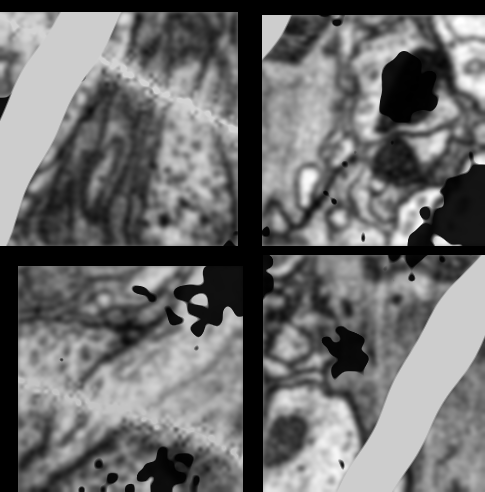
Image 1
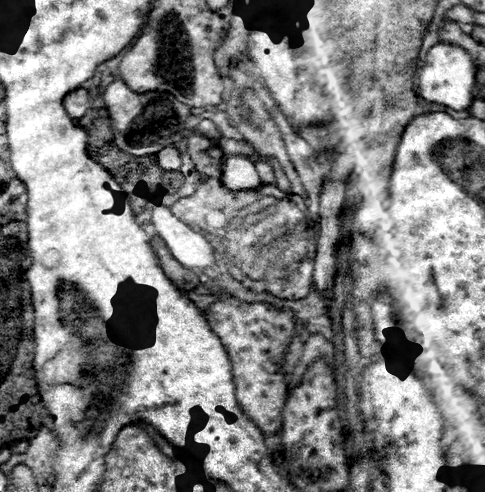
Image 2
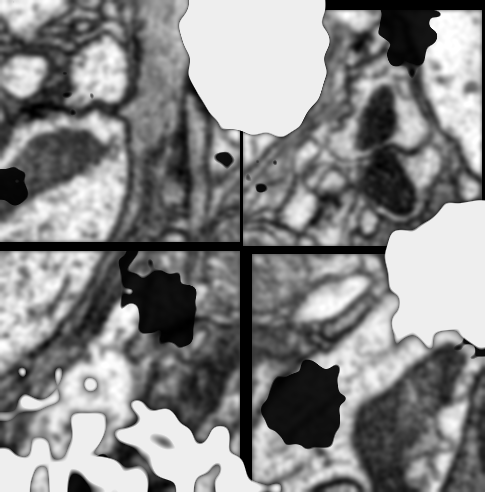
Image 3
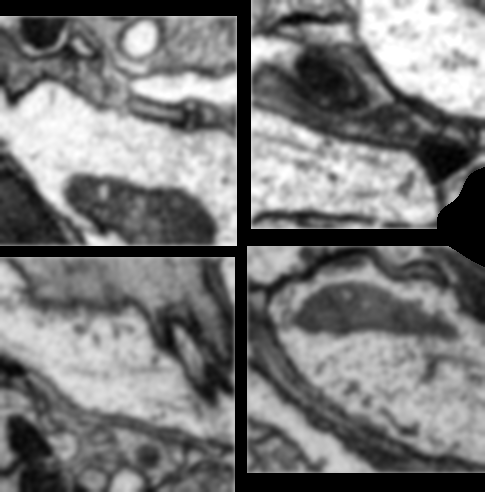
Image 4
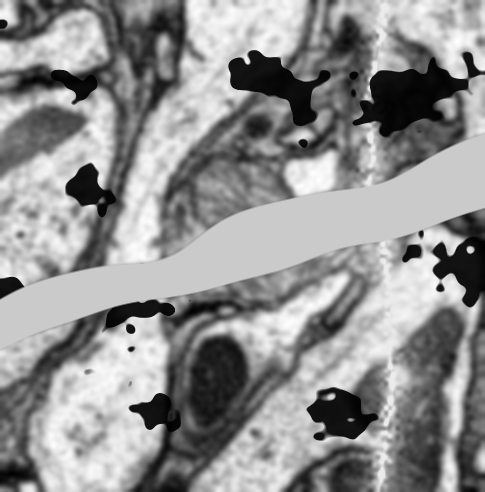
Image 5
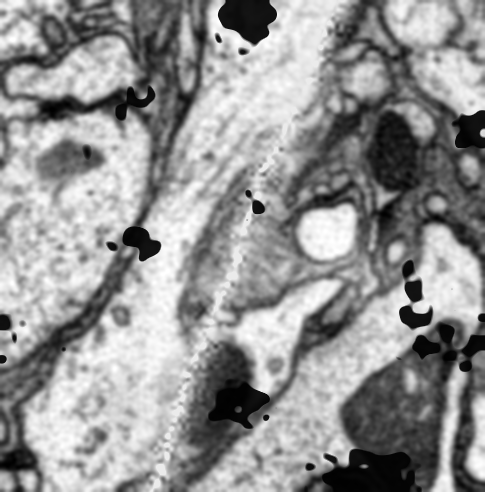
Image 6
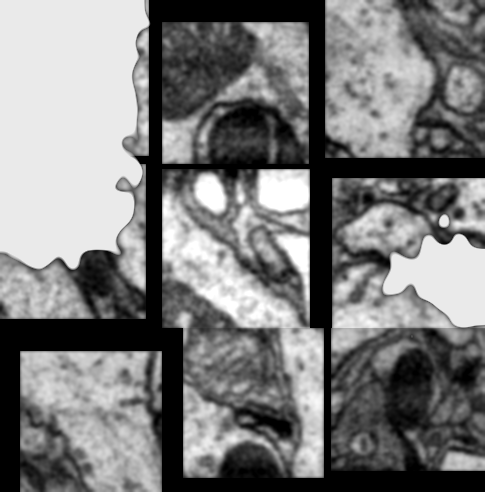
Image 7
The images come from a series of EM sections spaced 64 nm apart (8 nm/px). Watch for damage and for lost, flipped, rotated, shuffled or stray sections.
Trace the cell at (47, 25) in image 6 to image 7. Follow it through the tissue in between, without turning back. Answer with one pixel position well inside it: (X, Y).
(441, 200)

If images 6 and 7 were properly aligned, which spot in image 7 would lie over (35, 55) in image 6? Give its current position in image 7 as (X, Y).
(462, 227)

